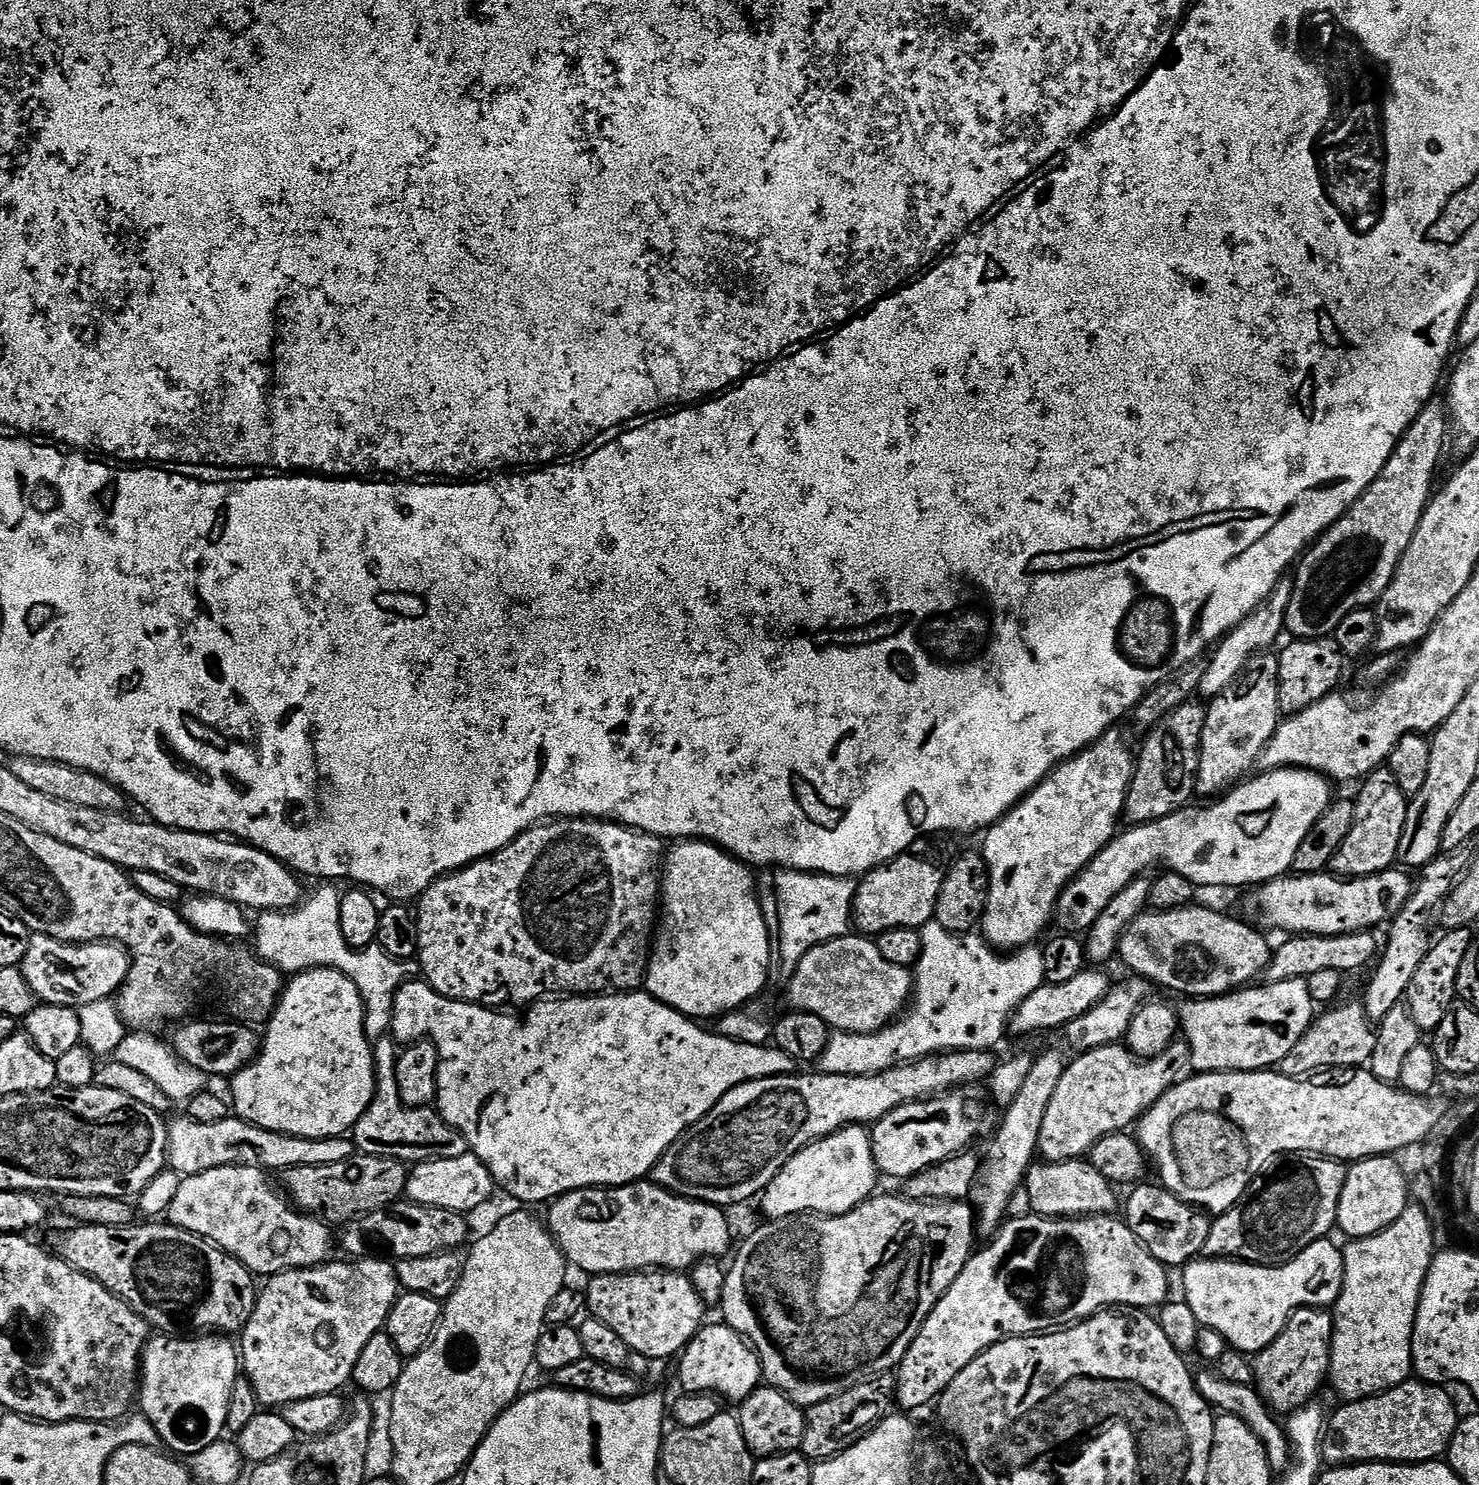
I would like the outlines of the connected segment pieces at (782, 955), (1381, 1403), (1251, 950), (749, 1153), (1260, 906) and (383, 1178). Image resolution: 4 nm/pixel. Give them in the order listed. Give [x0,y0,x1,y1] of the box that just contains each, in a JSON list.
[[776,868,857,981],[1324,1378,1462,1466],[1118,907,1274,998],[650,1050,998,1206],[1246,866,1414,936],[283,1154,409,1226]]

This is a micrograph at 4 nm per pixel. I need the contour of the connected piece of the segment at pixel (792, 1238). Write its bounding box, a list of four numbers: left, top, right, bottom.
[718,1194,978,1409]

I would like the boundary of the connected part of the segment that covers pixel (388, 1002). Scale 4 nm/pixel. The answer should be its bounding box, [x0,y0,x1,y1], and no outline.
[254,886,409,1042]

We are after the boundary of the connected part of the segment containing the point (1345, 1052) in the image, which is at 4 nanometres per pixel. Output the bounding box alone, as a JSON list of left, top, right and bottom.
[1278,1003,1376,1078]

